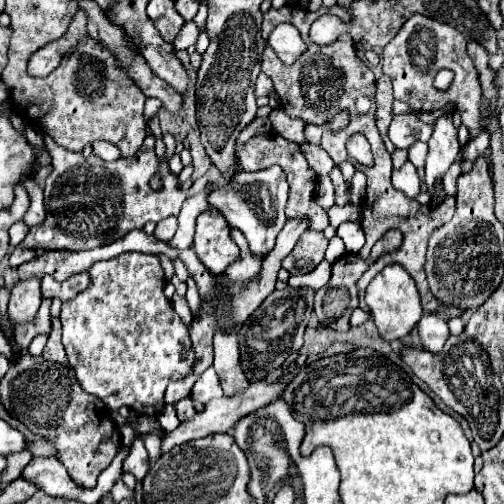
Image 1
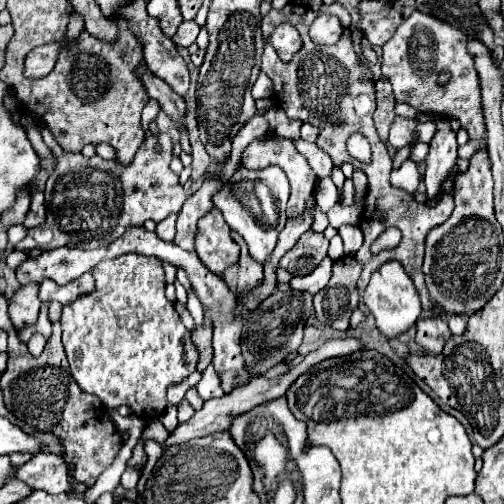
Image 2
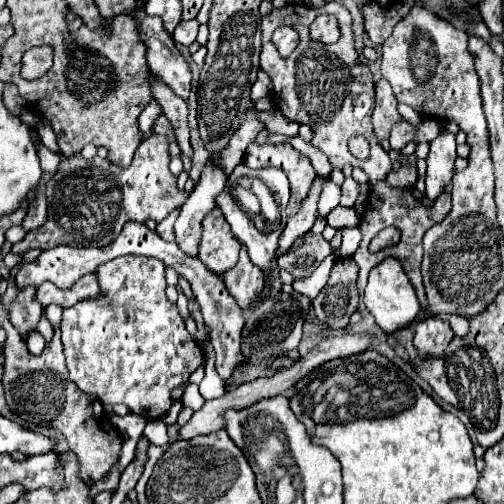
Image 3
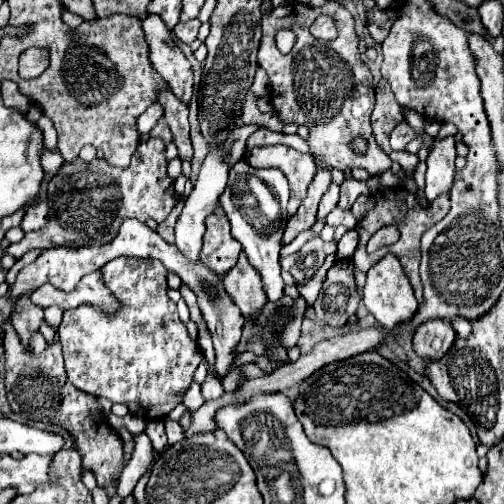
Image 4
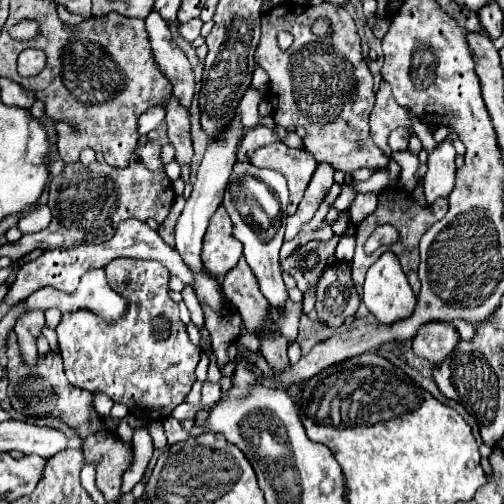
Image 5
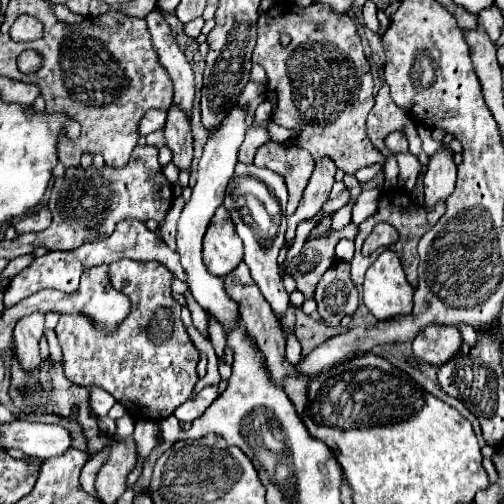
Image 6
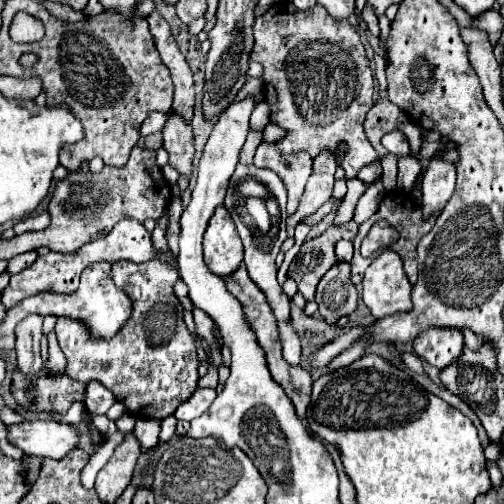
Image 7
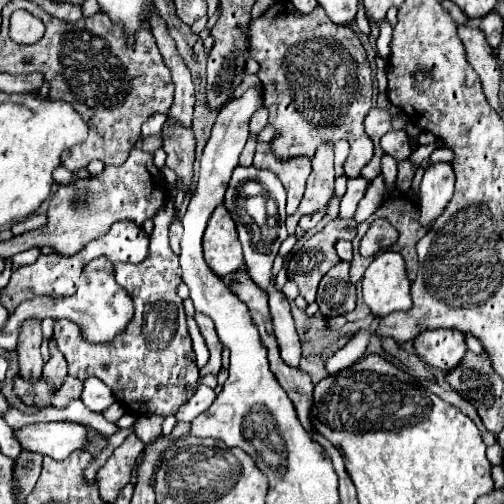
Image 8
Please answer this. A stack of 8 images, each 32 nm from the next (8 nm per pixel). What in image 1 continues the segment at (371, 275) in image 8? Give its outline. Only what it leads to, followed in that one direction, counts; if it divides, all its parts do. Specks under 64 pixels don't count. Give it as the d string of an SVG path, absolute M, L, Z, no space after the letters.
M388 264L382 272L378 272L372 278L372 282L368 284L364 300L370 308L370 314L376 322L376 328L378 328L380 336L388 342L406 336L422 316L420 294L416 290L416 284L414 284L412 276L408 276L408 272L400 264Z

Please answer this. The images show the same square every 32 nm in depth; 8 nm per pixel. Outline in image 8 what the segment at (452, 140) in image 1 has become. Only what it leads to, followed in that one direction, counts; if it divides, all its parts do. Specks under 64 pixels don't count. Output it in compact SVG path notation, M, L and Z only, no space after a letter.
M446 162L430 164L420 186L420 224L430 228L452 200L454 172Z

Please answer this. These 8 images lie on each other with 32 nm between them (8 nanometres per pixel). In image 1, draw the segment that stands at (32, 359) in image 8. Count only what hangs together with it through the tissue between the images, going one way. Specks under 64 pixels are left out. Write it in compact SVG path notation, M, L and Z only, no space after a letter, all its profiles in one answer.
M40 280L18 282L10 294L8 316L14 326L20 322L32 322L40 308Z

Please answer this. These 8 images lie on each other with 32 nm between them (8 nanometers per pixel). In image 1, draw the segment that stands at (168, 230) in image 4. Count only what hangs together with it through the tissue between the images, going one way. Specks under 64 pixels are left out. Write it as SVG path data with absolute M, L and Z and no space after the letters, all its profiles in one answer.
M164 218L160 224L156 224L156 230L154 230L154 236L160 236L160 240L172 240L176 232L176 218Z

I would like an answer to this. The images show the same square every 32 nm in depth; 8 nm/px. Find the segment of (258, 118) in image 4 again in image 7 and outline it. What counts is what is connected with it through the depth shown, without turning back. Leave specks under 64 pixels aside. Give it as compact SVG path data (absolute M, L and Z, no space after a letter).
M247 77L246 85L244 85L237 93L236 100L243 100L246 96L252 94L256 100L256 104L264 100L264 85L262 80L254 77Z

